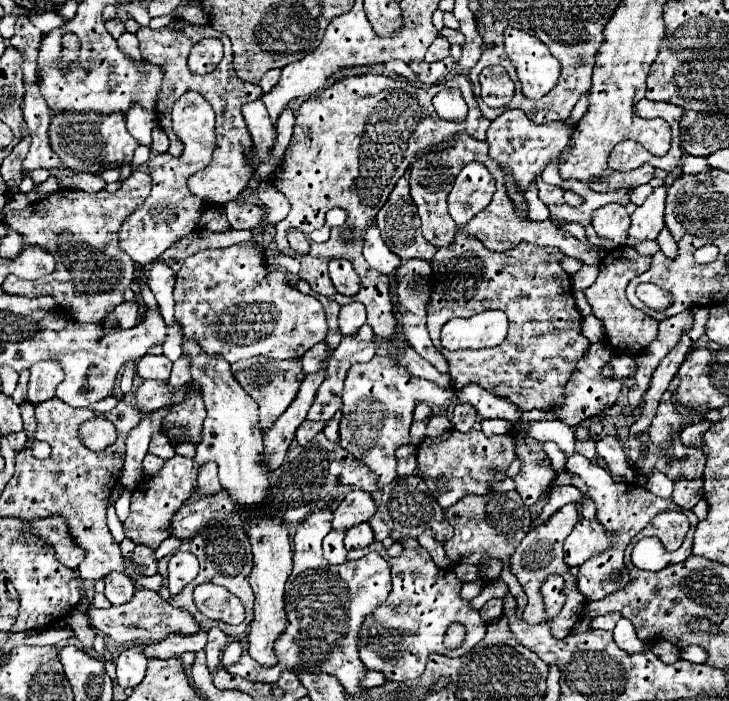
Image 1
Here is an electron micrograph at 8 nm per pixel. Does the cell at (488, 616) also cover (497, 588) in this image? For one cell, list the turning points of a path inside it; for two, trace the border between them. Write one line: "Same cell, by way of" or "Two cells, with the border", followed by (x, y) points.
Two cells, with the border (479, 611), (489, 600), (491, 600), (491, 598), (502, 599)

